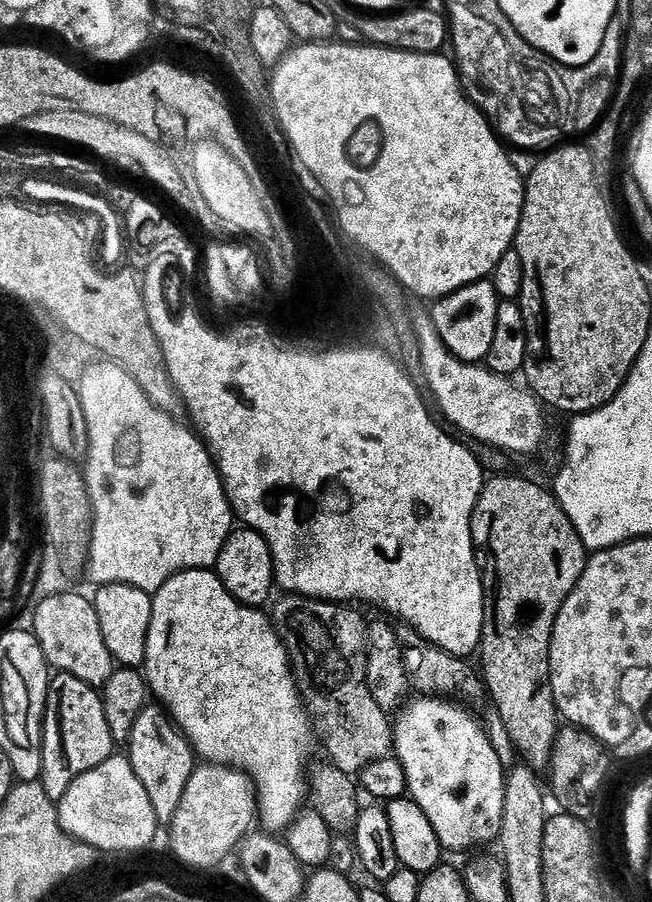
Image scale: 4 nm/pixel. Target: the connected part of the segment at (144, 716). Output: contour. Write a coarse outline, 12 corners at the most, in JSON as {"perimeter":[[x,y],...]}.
{"perimeter":[[145,710],[130,759],[171,821],[198,757],[167,712]]}

